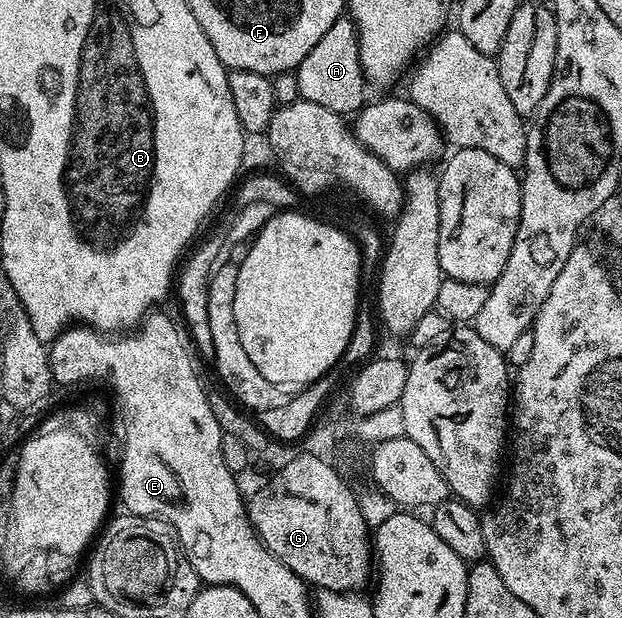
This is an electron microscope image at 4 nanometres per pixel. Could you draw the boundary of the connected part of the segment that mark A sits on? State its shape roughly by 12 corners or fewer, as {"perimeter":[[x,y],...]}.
{"perimeter":[[344,16],[294,73],[302,101],[358,115],[368,101]]}

